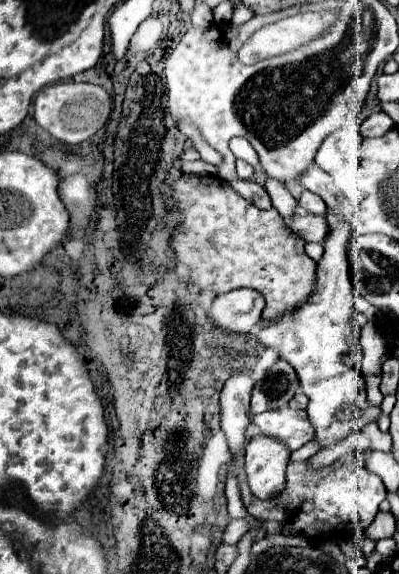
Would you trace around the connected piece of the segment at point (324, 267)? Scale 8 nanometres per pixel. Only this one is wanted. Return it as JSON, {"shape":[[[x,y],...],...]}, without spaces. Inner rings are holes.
{"shape":[[[315,163],[305,169],[299,177],[299,183],[309,189],[311,193],[319,195],[327,205],[327,225],[329,233],[323,241],[325,253],[321,261],[317,263],[317,279],[315,279],[315,291],[309,297],[307,303],[293,309],[291,313],[285,313],[277,323],[271,323],[269,327],[257,331],[257,341],[269,349],[273,349],[279,359],[291,363],[295,369],[303,393],[309,397],[307,415],[315,429],[315,441],[319,443],[319,449],[327,449],[341,439],[349,437],[357,429],[361,429],[365,423],[375,421],[381,413],[379,407],[369,405],[367,393],[365,393],[365,381],[357,365],[357,343],[351,335],[351,321],[355,315],[353,305],[353,285],[351,285],[351,273],[349,273],[349,259],[347,259],[347,241],[351,237],[351,225],[345,219],[347,201],[333,185],[333,179]],[[361,401],[361,419],[341,423],[335,419],[335,411],[345,403],[357,403]]]}

